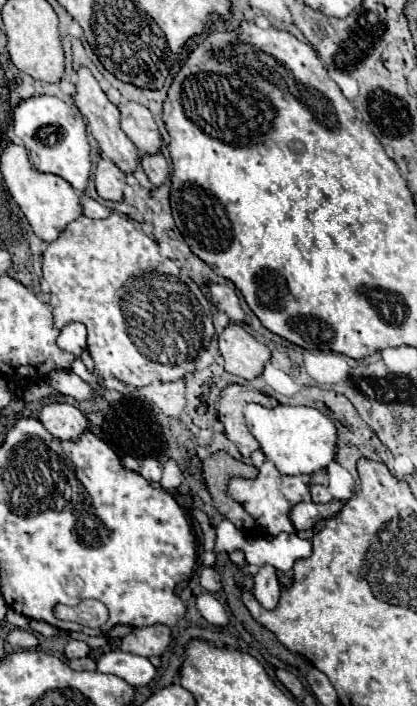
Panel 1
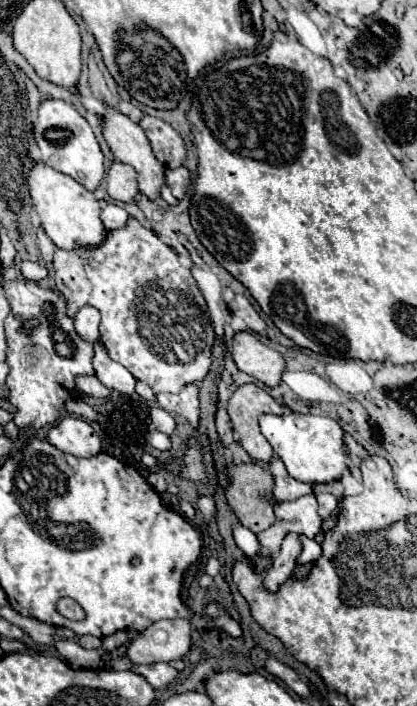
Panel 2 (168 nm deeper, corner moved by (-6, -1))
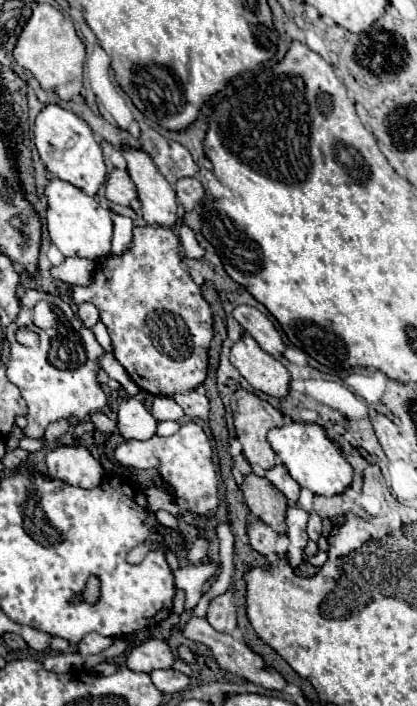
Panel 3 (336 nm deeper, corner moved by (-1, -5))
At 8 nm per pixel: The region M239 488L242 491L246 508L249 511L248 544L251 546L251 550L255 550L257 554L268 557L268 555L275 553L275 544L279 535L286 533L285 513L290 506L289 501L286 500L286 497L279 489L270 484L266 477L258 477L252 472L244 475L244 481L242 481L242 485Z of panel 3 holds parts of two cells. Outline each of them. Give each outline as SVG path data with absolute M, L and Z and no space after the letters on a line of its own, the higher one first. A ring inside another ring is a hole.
M252 472L244 475L239 488L250 520L262 521L280 535L286 533L285 513L290 504L279 489L270 484L266 477L258 477Z
M250 520L247 527L248 544L251 546L251 550L255 550L257 554L264 555L264 557L275 553L275 544L279 535L262 521Z

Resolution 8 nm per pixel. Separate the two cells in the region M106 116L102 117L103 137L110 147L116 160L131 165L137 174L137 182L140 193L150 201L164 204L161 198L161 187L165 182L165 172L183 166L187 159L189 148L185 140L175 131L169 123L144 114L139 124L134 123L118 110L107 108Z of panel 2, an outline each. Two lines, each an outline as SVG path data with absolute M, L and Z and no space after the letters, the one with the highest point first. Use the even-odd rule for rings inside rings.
M107 108L106 116L102 117L102 129L103 137L108 147L110 147L116 160L121 163L131 165L135 169L137 174L137 182L140 193L146 196L150 201L159 202L159 204L164 204L164 200L161 198L161 187L165 182L165 172L166 168L159 163L158 159L153 154L153 149L149 139L141 129L140 125L134 123L127 117L123 115L118 110L113 108Z
M144 114L139 125L151 143L153 154L166 170L184 165L189 148L169 123Z

